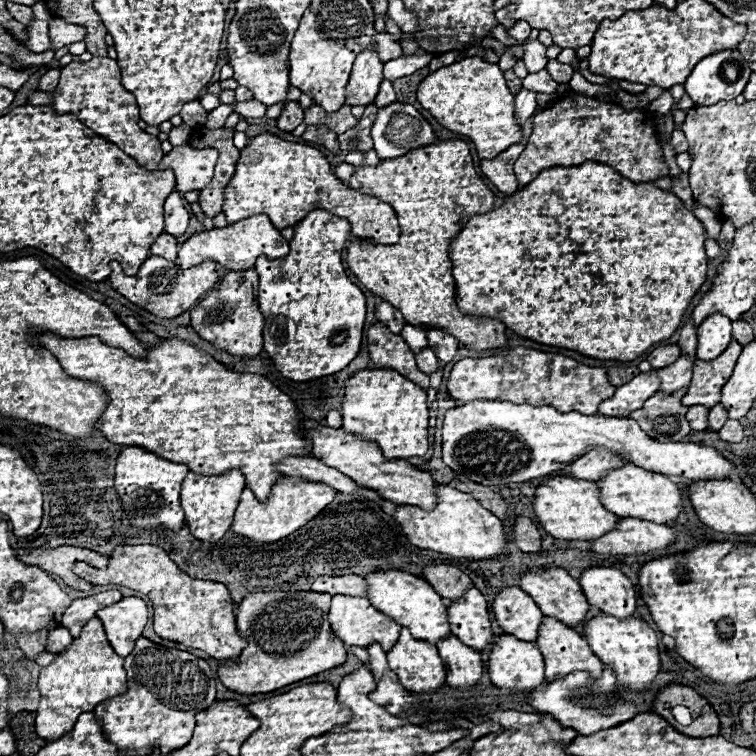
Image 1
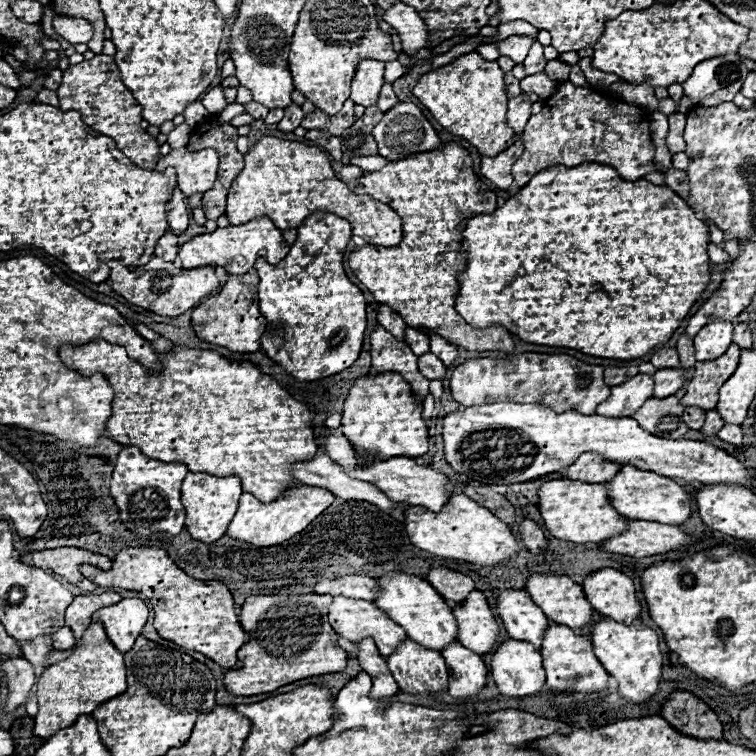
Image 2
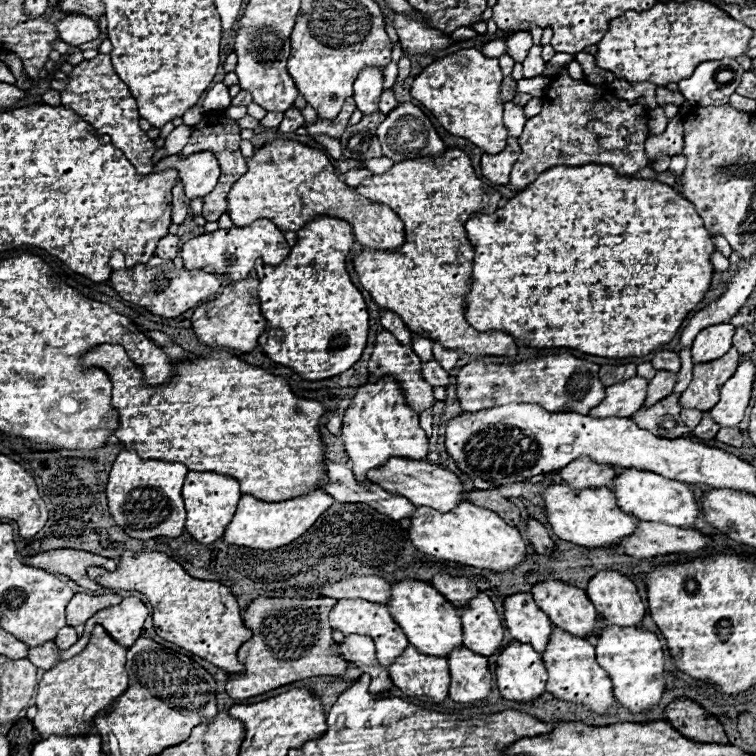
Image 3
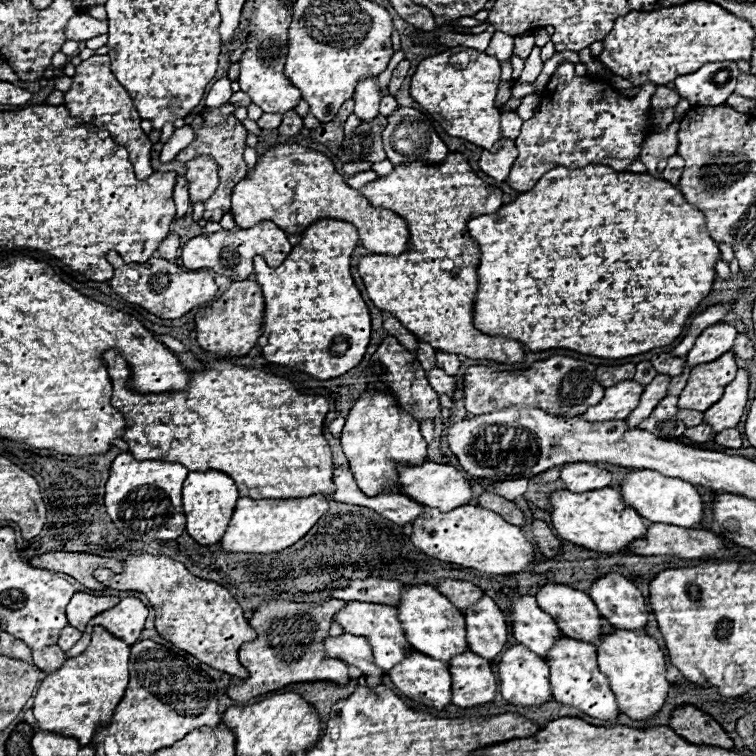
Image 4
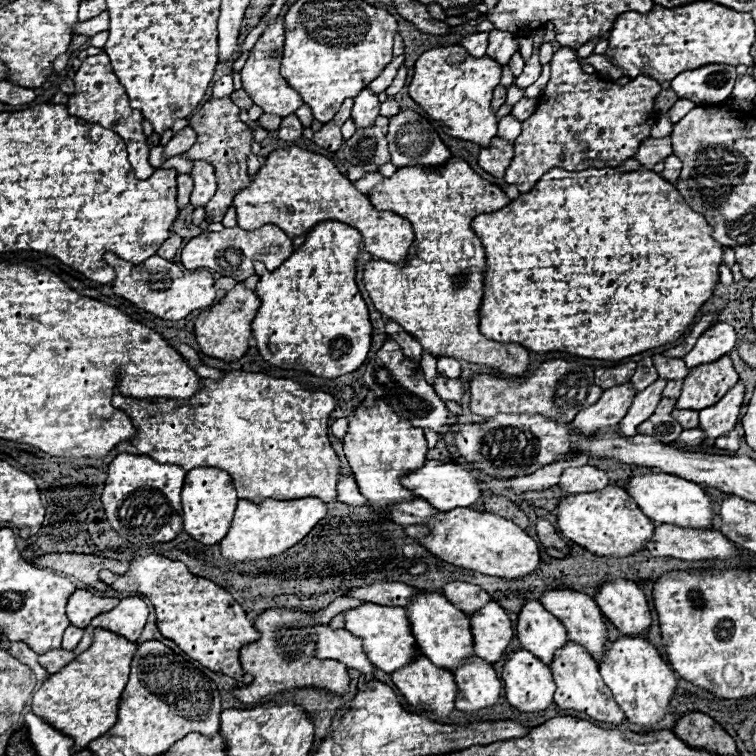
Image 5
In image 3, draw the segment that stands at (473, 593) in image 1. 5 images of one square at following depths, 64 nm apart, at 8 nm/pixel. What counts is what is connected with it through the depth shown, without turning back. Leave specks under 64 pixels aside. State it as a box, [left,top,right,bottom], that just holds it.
[458,594,504,656]

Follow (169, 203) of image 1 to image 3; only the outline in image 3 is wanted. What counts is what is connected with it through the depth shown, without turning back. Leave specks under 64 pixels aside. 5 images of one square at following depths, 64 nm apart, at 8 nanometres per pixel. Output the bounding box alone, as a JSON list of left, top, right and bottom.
[172,182,190,226]

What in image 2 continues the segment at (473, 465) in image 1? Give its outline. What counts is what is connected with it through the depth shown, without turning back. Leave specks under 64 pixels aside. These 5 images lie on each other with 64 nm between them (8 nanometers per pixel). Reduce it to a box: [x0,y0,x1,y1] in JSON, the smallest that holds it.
[444,402,750,488]

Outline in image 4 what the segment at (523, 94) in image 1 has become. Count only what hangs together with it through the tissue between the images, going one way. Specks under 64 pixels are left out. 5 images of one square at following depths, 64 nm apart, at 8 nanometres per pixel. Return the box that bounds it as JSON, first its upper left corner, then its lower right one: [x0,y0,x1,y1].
[502,110,522,140]

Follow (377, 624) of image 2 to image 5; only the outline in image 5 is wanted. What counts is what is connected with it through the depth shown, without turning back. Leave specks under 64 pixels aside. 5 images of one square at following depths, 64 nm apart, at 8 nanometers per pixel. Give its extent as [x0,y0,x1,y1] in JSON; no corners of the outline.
[344,602,420,674]

